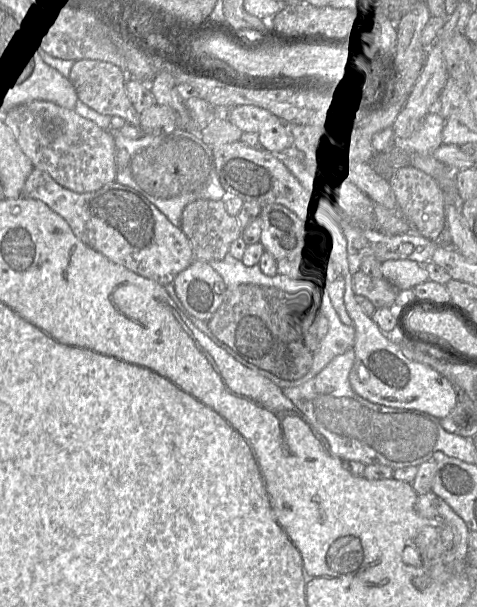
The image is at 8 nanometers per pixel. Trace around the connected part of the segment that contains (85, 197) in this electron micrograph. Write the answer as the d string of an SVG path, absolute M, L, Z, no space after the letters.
M34 167L23 186L22 197L44 202L66 221L73 234L86 245L112 262L162 286L172 283L195 260L192 247L183 231L174 226L140 192L117 182L108 183L96 191L77 193L59 185L46 171Z

